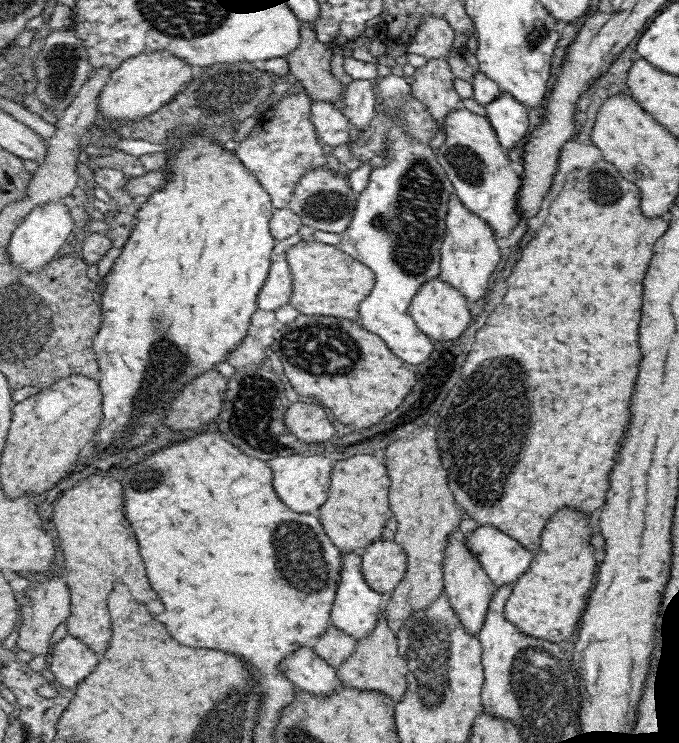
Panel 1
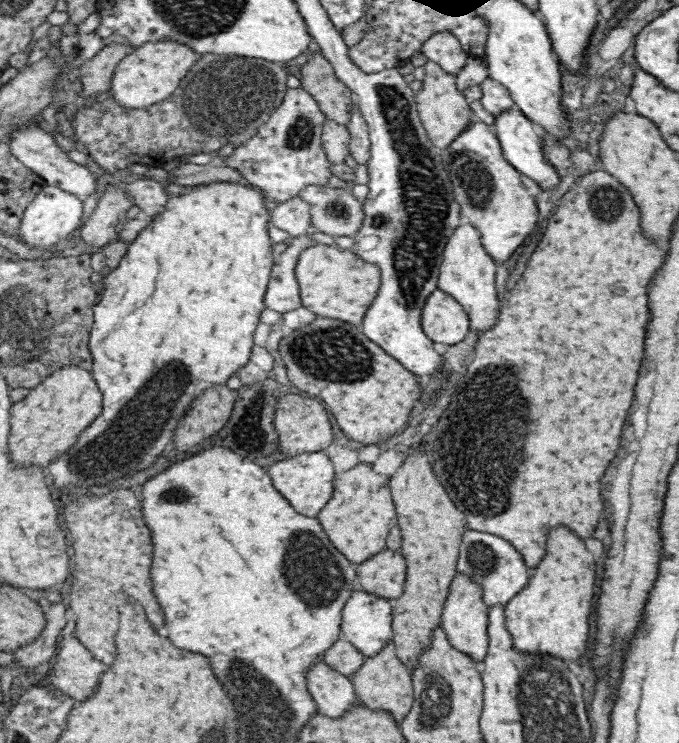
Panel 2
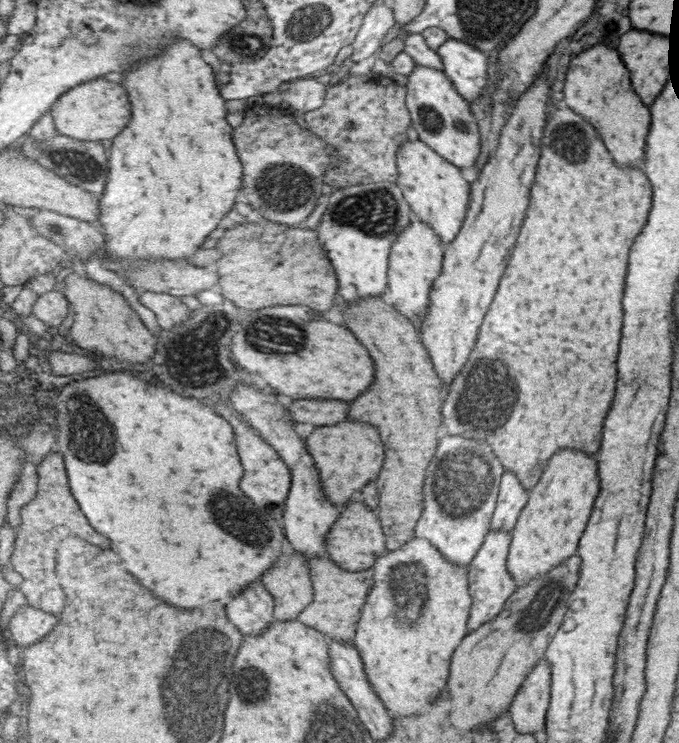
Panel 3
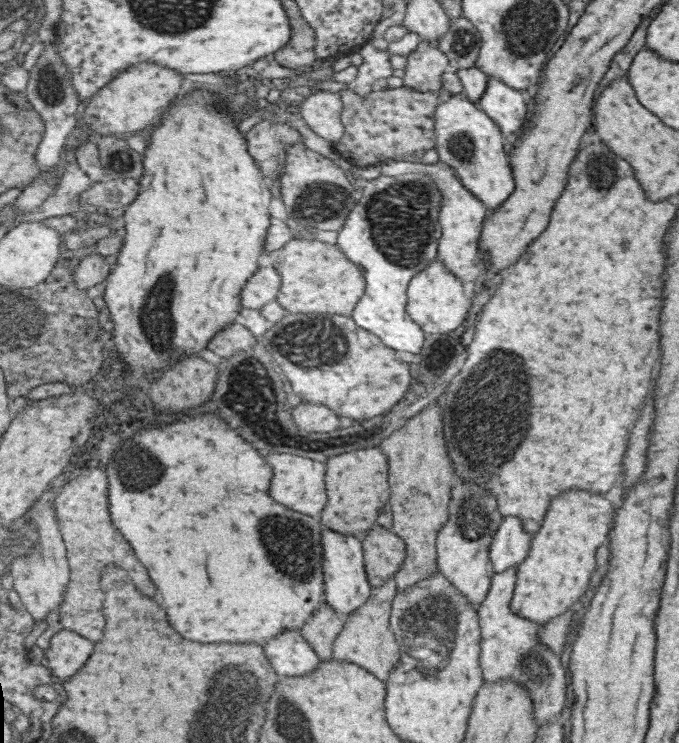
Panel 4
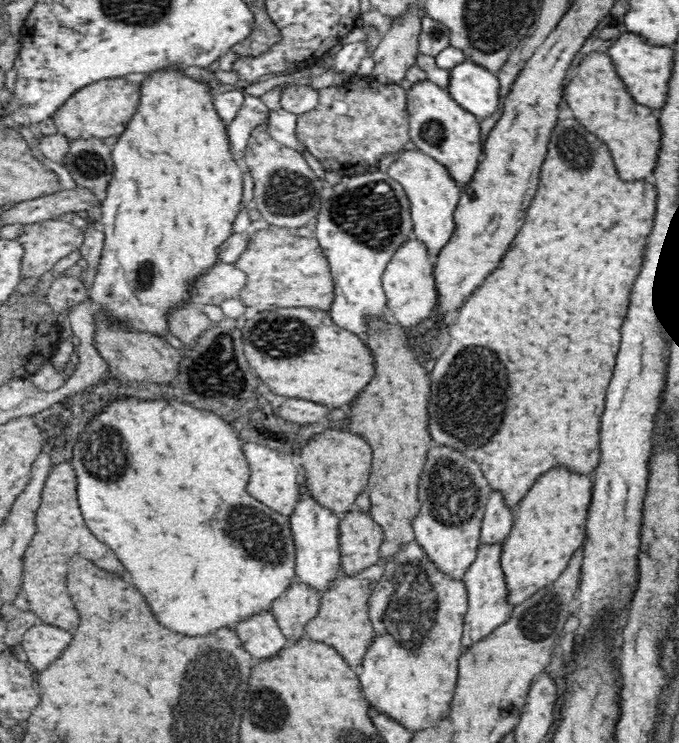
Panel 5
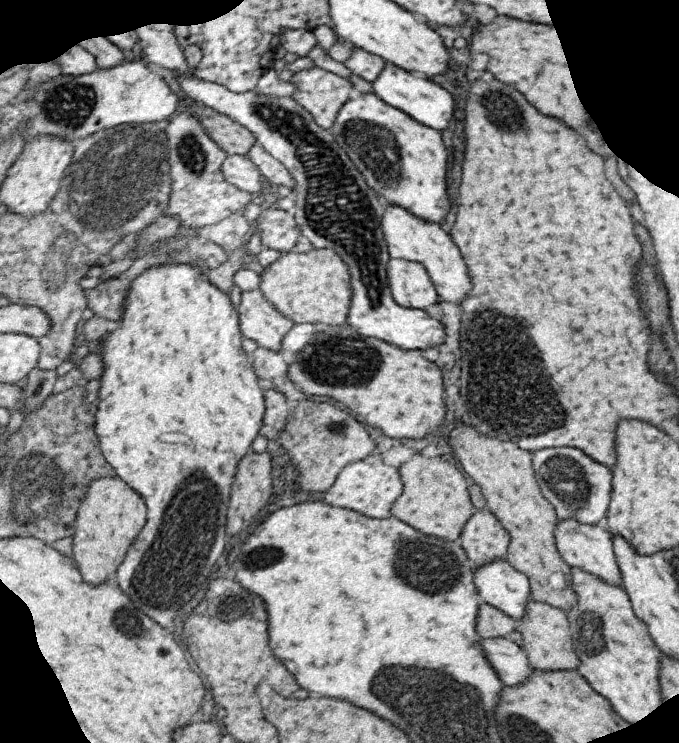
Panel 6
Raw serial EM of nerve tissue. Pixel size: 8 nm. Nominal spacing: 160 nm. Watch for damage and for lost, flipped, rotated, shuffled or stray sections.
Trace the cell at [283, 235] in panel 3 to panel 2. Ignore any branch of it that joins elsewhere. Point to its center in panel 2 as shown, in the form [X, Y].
[336, 284]

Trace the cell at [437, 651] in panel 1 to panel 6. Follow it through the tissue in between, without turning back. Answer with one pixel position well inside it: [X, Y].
[622, 660]

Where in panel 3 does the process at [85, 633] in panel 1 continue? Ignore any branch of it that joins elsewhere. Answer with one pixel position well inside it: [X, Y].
[54, 514]

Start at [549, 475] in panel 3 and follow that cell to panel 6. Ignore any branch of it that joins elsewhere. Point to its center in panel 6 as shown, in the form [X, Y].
[658, 500]

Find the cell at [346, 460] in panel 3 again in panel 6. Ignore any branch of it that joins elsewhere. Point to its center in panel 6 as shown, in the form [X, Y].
[437, 498]

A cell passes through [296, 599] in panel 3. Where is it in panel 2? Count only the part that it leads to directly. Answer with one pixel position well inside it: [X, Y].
[344, 656]

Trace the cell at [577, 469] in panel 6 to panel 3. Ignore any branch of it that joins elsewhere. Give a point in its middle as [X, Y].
[510, 499]

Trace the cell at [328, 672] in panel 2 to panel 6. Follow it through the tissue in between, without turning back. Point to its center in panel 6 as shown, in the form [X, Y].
[510, 659]

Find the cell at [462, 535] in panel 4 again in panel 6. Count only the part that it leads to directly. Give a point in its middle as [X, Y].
[586, 547]

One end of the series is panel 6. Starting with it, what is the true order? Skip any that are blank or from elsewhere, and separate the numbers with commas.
6, 2, 1, 4, 5, 3

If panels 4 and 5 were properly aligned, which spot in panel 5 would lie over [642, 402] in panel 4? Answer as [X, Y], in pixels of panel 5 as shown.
[620, 396]

